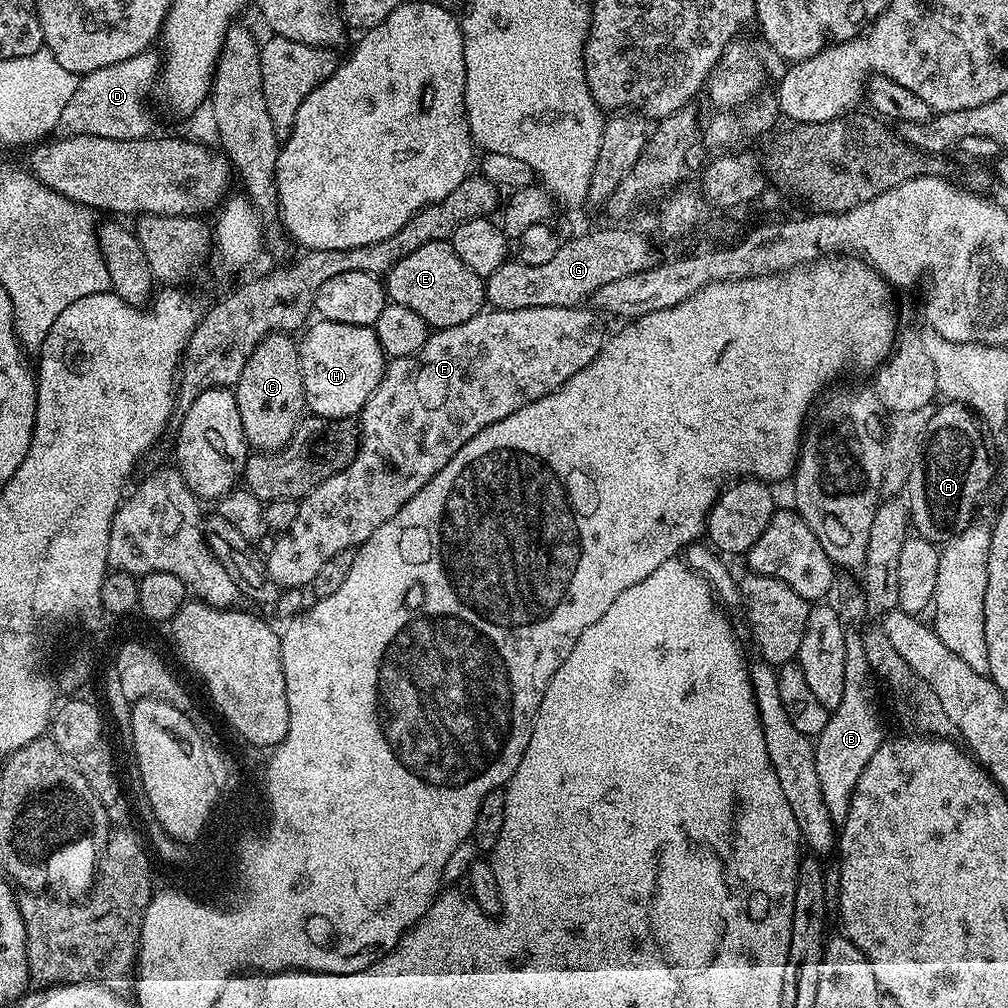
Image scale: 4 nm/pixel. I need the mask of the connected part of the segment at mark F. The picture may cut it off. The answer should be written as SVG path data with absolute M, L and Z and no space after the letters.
M577 306L574 308L527 308L517 312L482 310L474 318L470 318L470 322L462 322L458 326L433 331L427 342L414 354L391 357L385 363L382 382L378 382L374 394L370 394L366 406L360 411L358 417L360 449L356 451L355 458L338 474L323 480L320 485L312 489L309 496L299 501L298 518L294 518L294 526L290 526L286 534L287 539L292 539L292 548L276 548L269 556L266 556L268 575L280 585L281 589L311 585L314 574L318 574L318 570L322 570L322 566L326 566L326 562L330 562L334 554L342 554L346 545L353 550L359 548L361 544L368 541L370 534L374 534L374 530L378 530L378 526L390 522L390 518L394 518L394 514L398 514L398 510L402 510L402 506L406 506L406 502L410 502L410 498L414 498L414 494L418 494L418 490L422 490L422 486L426 486L426 482L430 482L430 478L434 478L434 474L438 474L438 470L442 470L442 466L446 466L446 462L450 462L450 458L454 458L454 454L458 454L458 450L462 450L462 446L466 446L466 442L474 438L474 434L514 414L514 410L558 390L567 380L574 378L578 370L590 366L590 362L594 362L594 358L600 353L602 339L600 340L600 328L596 325L597 313L587 312L586 309L587 307Z

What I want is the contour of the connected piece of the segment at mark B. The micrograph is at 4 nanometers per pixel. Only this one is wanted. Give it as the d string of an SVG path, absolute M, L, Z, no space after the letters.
M850 578L835 579L826 597L827 603L839 616L842 623L846 647L845 689L838 707L829 713L829 720L814 740L815 765L822 796L831 820L838 826L848 817L853 791L861 777L866 763L883 744L886 733L882 728L878 700L876 698L876 678L872 672L862 644L862 627L867 623L868 603L861 585Z

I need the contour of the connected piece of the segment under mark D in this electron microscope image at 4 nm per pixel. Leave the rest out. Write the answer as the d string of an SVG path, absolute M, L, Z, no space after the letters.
M155 51L139 52L134 58L102 66L80 76L74 98L62 110L59 131L73 136L97 136L119 140L147 140L153 135L152 112L148 109L148 91L153 91L162 71L162 60Z

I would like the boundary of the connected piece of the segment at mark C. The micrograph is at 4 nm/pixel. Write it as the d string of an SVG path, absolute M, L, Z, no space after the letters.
M272 332L250 354L242 378L234 386L238 414L242 414L242 430L249 449L256 452L278 452L287 448L294 430L306 415L304 383L300 365L300 349L291 335Z

